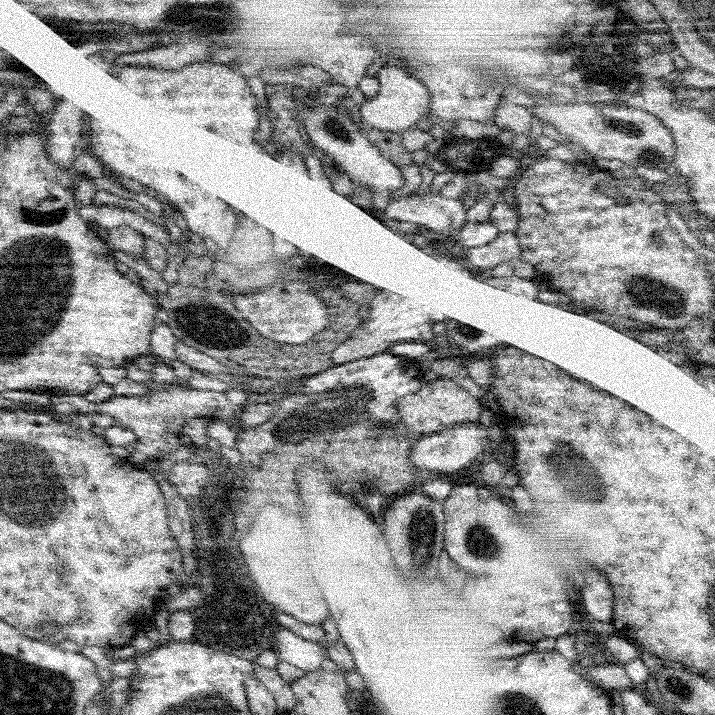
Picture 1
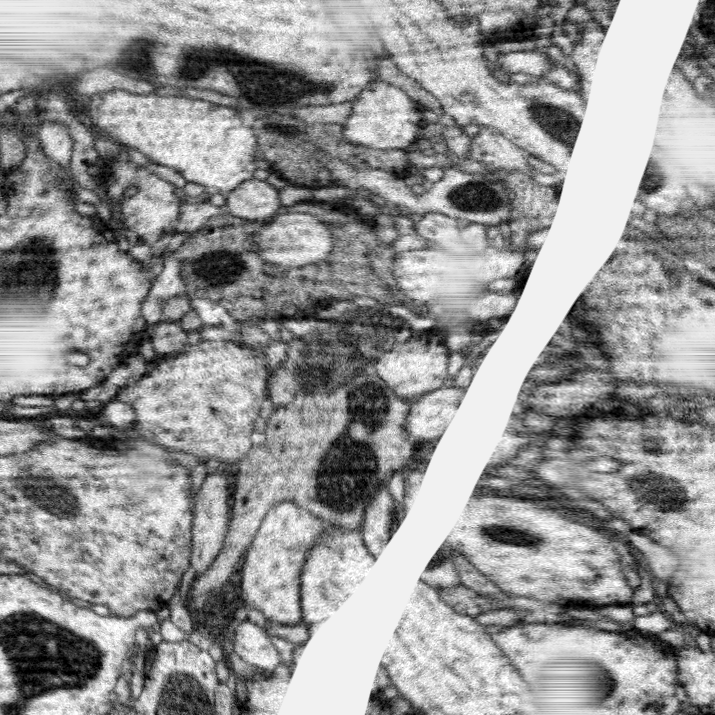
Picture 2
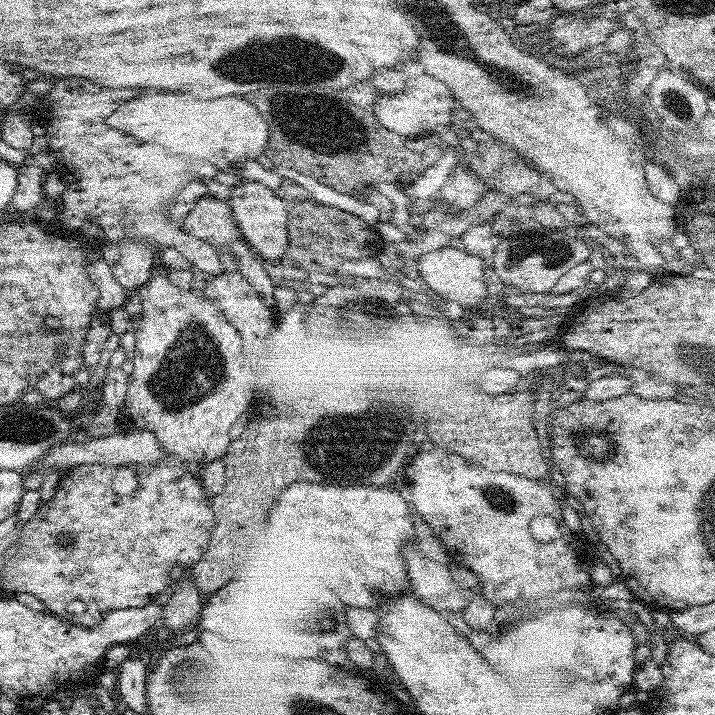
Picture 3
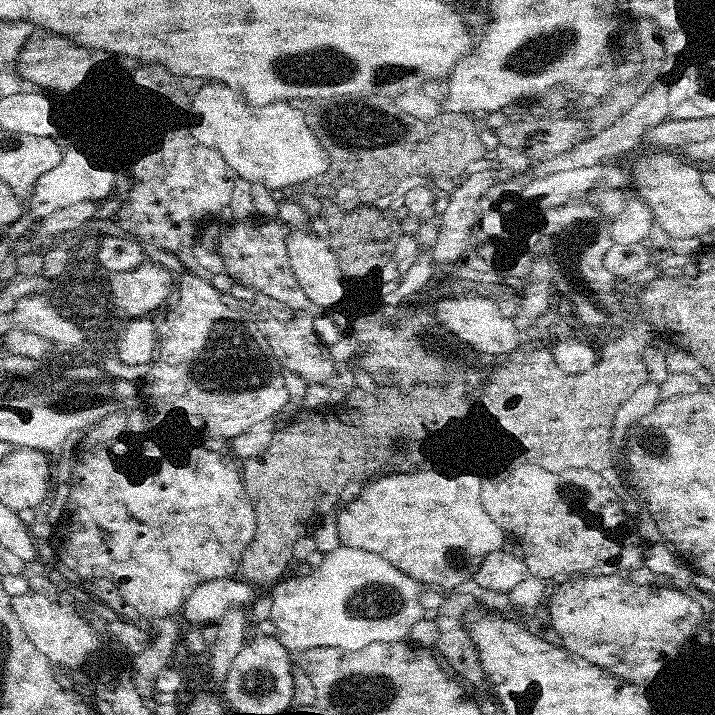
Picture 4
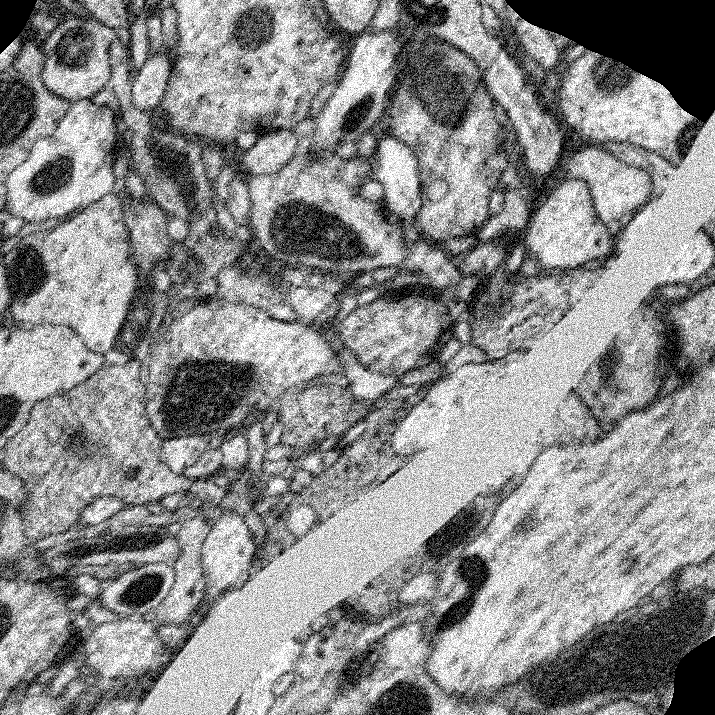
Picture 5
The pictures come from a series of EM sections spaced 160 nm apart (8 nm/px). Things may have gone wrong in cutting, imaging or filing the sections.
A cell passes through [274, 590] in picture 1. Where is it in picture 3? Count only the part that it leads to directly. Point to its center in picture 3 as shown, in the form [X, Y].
[336, 538]

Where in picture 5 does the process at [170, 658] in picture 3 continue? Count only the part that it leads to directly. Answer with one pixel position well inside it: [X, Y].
[77, 63]

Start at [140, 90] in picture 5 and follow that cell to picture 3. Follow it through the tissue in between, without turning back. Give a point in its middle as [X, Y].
[31, 655]

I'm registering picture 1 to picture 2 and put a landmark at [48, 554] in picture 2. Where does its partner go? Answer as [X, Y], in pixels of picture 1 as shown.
[23, 581]

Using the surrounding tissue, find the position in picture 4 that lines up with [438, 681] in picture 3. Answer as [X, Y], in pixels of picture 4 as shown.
[483, 636]

